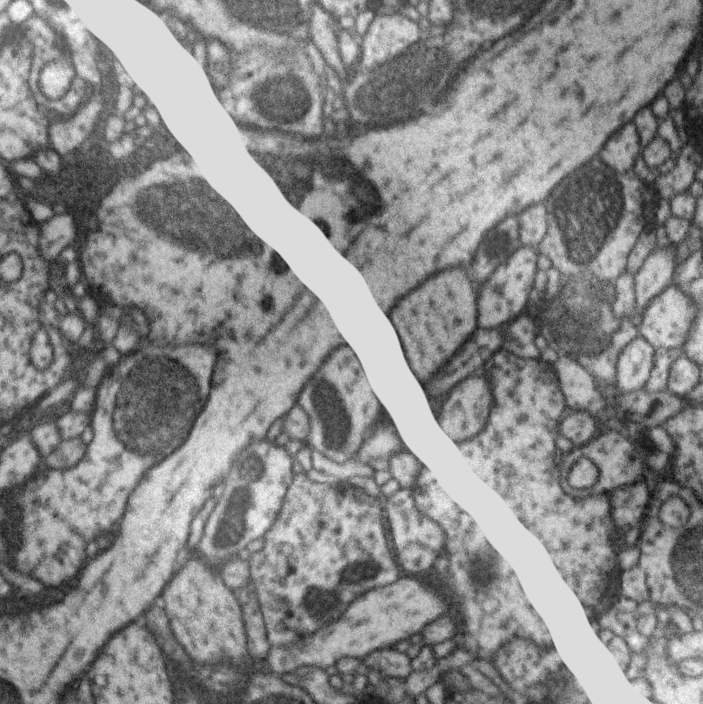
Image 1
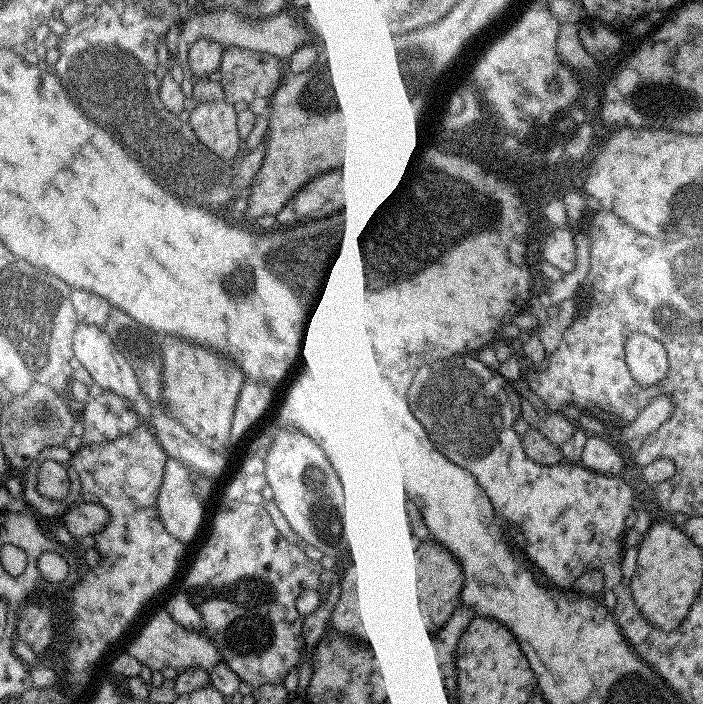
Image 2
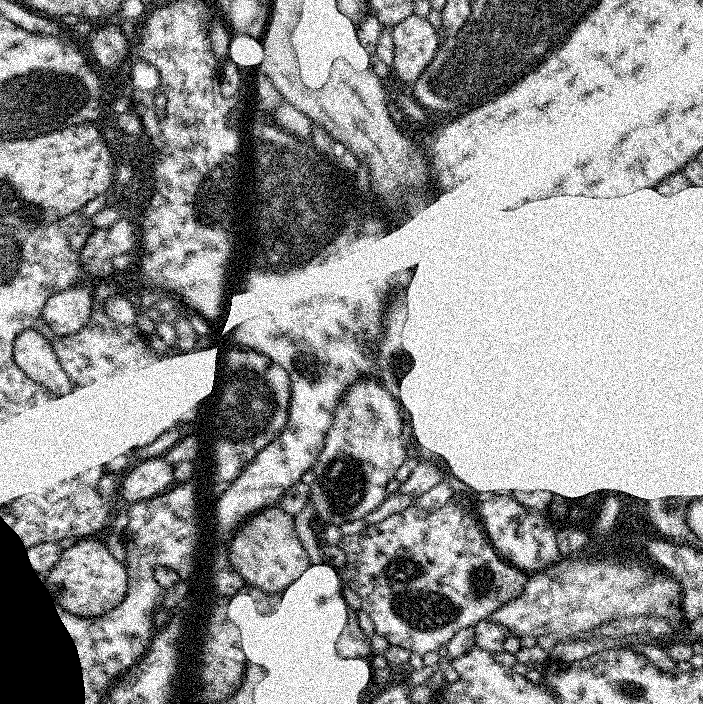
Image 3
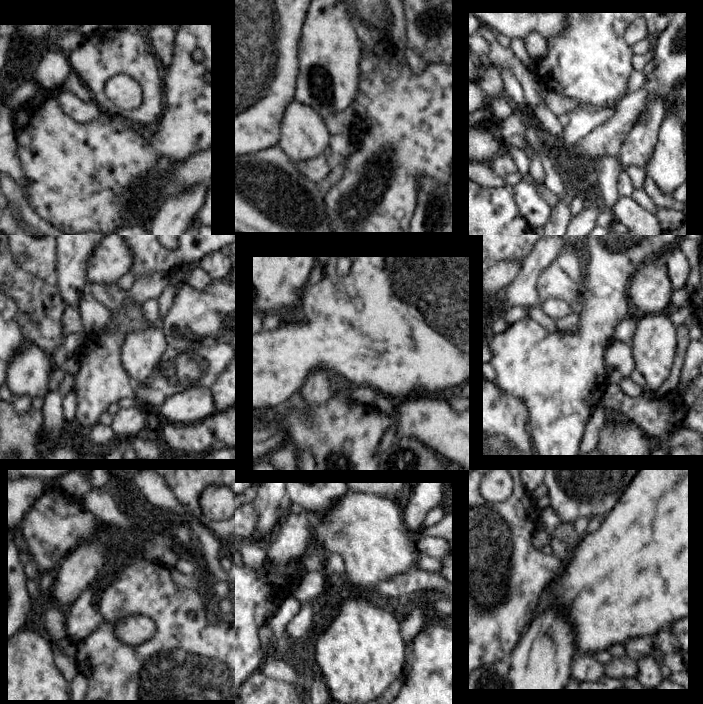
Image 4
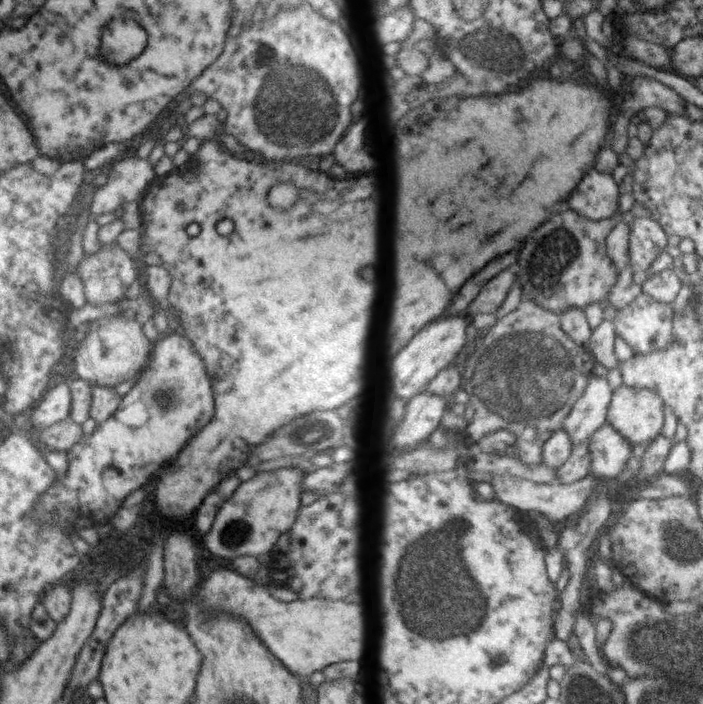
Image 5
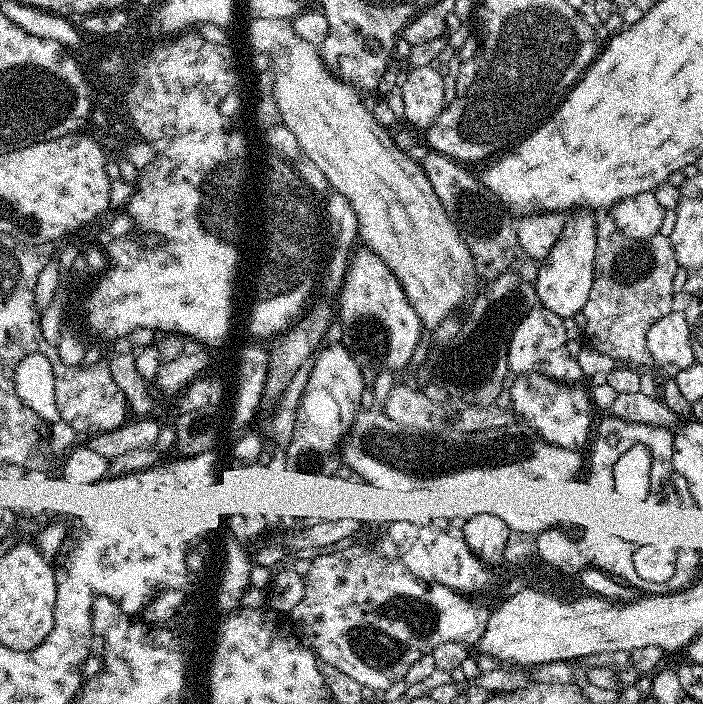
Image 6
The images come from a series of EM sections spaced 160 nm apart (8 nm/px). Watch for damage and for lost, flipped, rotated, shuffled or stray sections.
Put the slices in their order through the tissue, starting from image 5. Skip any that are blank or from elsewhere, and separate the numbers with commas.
5, 1, 2, 3, 6, 4

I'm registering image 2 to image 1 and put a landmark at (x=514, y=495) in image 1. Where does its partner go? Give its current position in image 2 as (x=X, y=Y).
(x=130, y=581)

